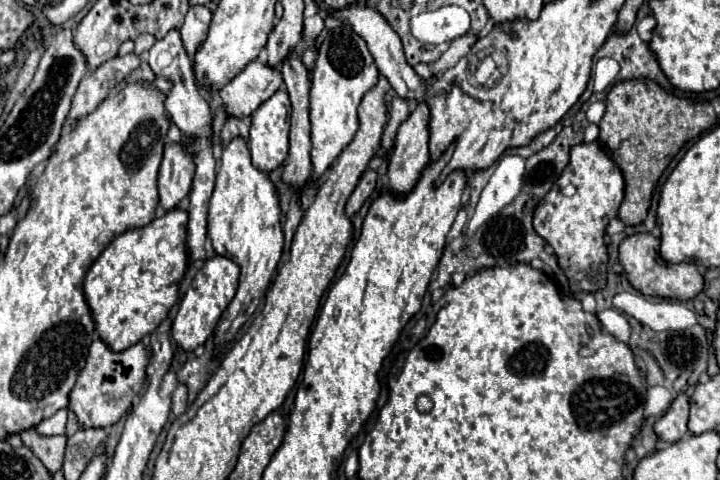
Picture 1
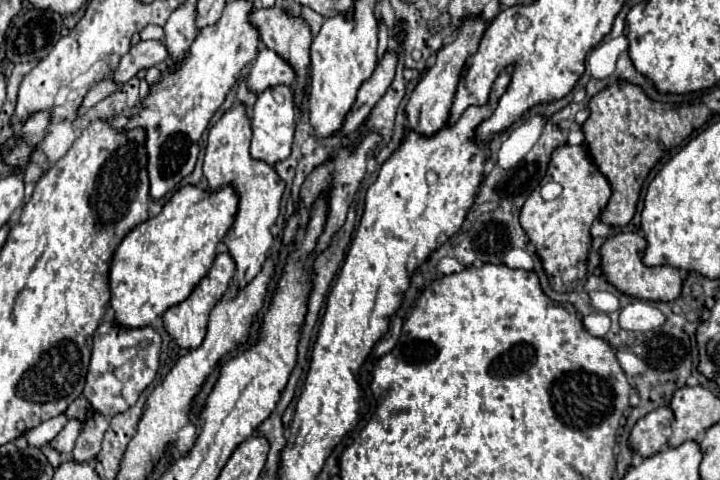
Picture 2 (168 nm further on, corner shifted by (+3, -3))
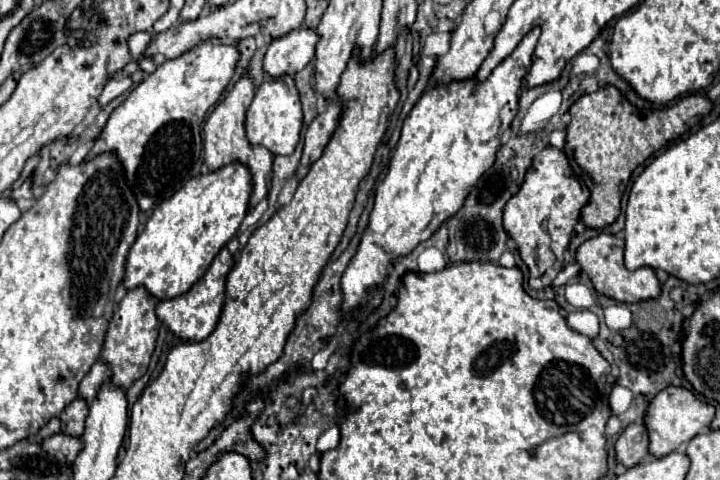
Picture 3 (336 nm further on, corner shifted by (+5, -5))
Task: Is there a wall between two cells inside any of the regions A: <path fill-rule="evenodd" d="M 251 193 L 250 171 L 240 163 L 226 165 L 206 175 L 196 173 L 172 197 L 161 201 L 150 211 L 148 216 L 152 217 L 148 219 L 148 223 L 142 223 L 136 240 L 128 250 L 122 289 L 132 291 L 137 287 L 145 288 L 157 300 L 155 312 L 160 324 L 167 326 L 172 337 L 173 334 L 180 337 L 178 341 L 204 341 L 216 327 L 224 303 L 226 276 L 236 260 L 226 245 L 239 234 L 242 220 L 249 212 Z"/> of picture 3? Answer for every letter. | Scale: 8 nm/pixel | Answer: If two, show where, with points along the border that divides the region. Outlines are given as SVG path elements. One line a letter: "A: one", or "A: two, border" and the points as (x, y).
A: two, border (225, 246), (213, 257), (203, 275), (187, 291), (178, 296), (157, 302)

